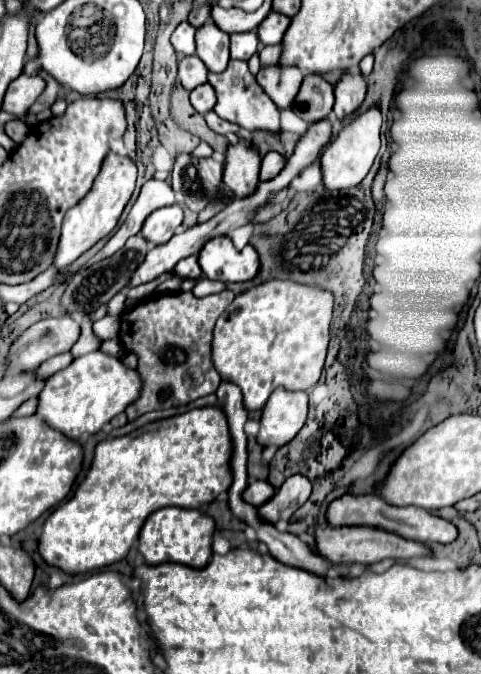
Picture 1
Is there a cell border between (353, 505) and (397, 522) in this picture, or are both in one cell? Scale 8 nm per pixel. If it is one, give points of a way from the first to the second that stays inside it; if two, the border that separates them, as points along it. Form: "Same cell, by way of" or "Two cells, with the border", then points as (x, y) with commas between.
Same cell, by way of (395, 524)

